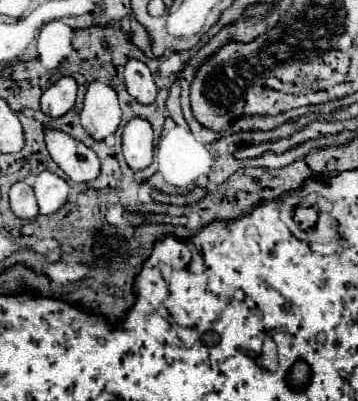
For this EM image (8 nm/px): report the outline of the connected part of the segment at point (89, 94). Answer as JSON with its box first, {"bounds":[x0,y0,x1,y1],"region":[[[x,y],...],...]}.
{"bounds":[80,81,120,139],"region":[[[92,81],[84,95],[84,107],[80,111],[82,127],[94,137],[104,139],[112,135],[120,125],[120,107],[116,91],[102,81]]]}

